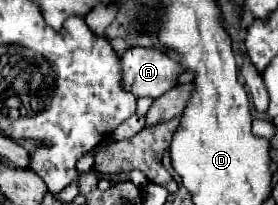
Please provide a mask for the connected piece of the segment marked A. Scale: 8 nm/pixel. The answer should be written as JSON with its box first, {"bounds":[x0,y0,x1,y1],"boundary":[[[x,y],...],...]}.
{"bounds":[122,48,182,98],"boundary":[[[130,48],[122,54],[124,88],[138,96],[158,98],[166,94],[176,86],[182,72],[182,64],[156,48]]]}

